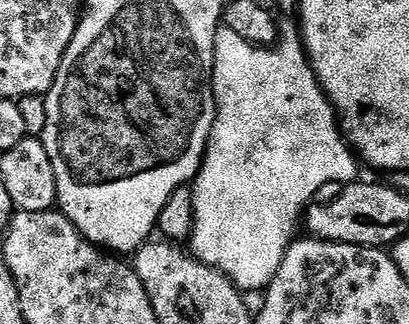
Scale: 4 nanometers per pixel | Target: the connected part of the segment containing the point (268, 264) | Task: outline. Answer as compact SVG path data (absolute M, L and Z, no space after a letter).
M285 18L280 21L280 37L275 44L270 47L258 47L249 41L245 41L224 26L217 29L215 38L215 50L213 51L213 97L217 100L217 117L213 123L213 129L209 135L209 146L205 150L205 158L201 162L201 171L197 174L197 179L192 181L191 187L195 198L195 226L191 237L192 255L197 259L210 264L212 268L218 268L226 276L235 278L235 283L242 293L260 293L268 289L269 284L275 278L279 266L285 261L285 251L288 250L291 241L294 239L293 231L299 228L299 221L309 205L318 199L317 196L328 184L344 186L352 184L358 179L357 164L358 157L352 147L347 143L340 127L339 117L333 110L333 105L329 103L329 97L321 88L321 83L317 80L317 75L313 73L313 68L309 65L309 57L305 55L305 41L301 39L301 34L296 23L292 19Z

